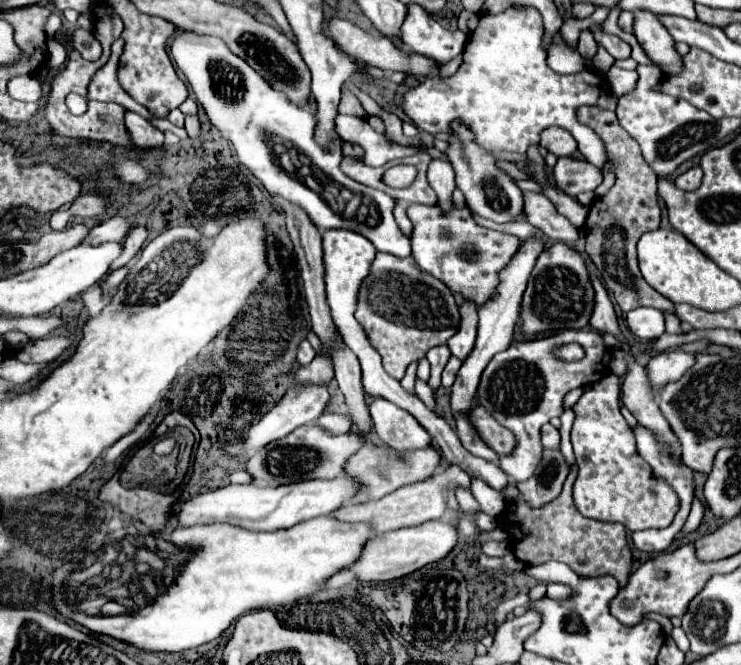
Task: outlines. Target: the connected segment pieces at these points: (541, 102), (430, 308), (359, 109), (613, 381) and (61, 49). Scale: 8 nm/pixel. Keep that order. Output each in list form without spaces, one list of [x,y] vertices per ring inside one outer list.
[[[513,6],[499,14],[479,14],[479,24],[469,36],[459,70],[449,78],[427,78],[409,90],[403,110],[415,126],[431,134],[451,134],[451,124],[461,122],[473,132],[477,144],[489,152],[525,154],[529,146],[539,144],[545,128],[561,126],[573,134],[587,162],[603,166],[605,148],[601,138],[577,122],[575,110],[579,106],[615,110],[617,98],[595,70],[575,74],[553,72],[547,66],[547,52],[543,46],[543,18],[537,8]]]
[[[377,252],[369,276],[361,282],[355,316],[371,346],[381,354],[383,368],[397,380],[405,376],[413,360],[421,360],[429,348],[445,344],[459,324],[455,296],[441,280],[421,270],[411,256],[399,258],[385,252]]]
[[[343,88],[343,96],[341,96],[341,104],[339,104],[339,114],[353,114],[353,116],[359,116],[359,118],[367,116],[363,106],[359,104],[359,100],[347,88]]]
[[[607,374],[599,382],[591,384],[583,392],[579,402],[573,406],[575,420],[571,428],[571,442],[575,450],[575,460],[579,464],[579,476],[573,486],[575,506],[587,518],[595,518],[603,522],[619,522],[631,532],[647,530],[647,528],[665,528],[673,522],[673,516],[679,510],[679,500],[663,480],[653,478],[651,466],[637,454],[633,432],[629,430],[625,418],[619,412],[619,400],[617,400],[619,392],[621,392],[619,378],[615,374]]]
[[[55,37],[48,39],[48,52],[47,68],[59,68],[67,58],[67,48]]]

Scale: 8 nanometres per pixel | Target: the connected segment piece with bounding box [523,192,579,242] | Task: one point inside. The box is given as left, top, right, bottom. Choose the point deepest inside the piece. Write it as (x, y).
(538, 210)

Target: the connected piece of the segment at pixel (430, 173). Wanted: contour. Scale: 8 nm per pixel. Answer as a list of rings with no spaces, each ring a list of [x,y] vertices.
[[[433,160],[429,164],[427,170],[427,182],[429,186],[435,190],[437,198],[439,198],[439,208],[443,210],[451,210],[453,202],[451,202],[451,194],[455,190],[455,174],[453,174],[453,166],[445,160]]]

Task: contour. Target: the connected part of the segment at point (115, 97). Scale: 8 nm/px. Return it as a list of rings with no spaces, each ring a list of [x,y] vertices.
[[[115,40],[111,46],[111,56],[105,66],[101,66],[95,76],[89,82],[89,100],[99,100],[99,102],[115,102],[121,104],[123,108],[141,114],[143,118],[153,118],[153,114],[145,112],[145,106],[137,104],[117,82],[117,62],[123,52],[123,40]]]

